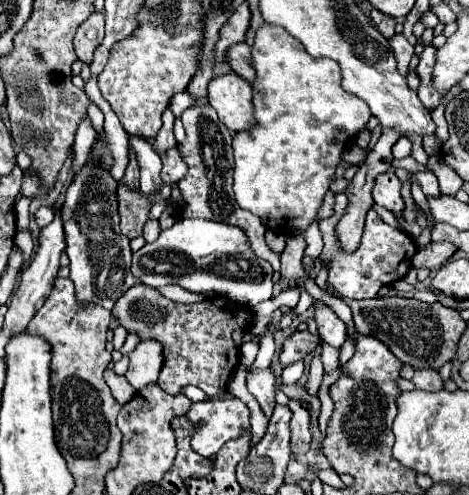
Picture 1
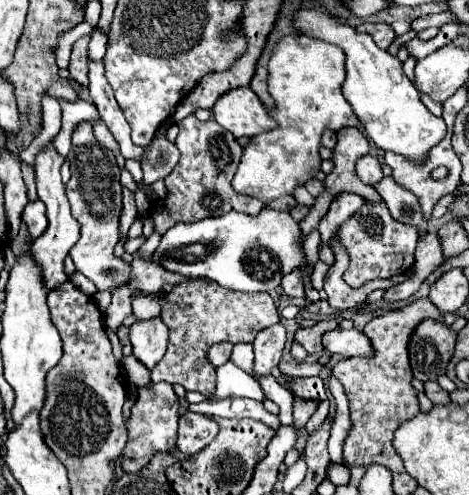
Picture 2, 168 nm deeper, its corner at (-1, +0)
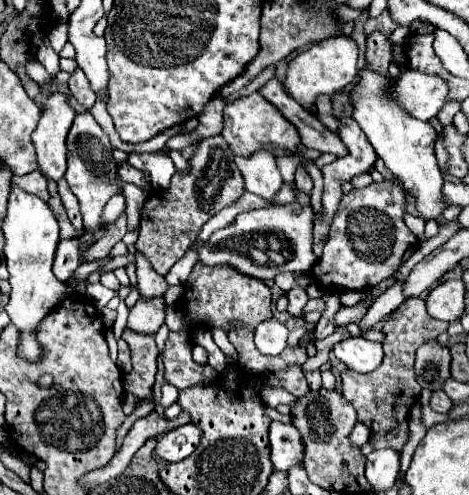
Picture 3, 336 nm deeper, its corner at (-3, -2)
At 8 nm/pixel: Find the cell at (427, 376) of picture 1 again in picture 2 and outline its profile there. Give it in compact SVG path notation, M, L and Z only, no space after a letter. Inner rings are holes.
M426 382L424 384L424 392L426 392L426 396L434 402L434 404L448 404L450 402L450 394L446 392L446 390L442 390L440 386L438 386L438 382Z

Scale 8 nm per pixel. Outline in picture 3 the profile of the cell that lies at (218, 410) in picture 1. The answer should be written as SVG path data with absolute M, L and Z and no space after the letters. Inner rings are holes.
M184 424L158 438L154 456L166 462L180 462L196 450L198 442L200 442L200 430L192 424Z

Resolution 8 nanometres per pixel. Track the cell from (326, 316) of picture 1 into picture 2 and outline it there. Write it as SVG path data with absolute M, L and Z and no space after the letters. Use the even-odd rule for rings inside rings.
M330 330L322 336L322 344L330 354L350 356L372 356L370 340L358 330Z

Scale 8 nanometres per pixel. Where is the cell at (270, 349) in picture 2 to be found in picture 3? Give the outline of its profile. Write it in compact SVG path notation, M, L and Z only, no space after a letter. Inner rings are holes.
M274 318L262 322L254 332L256 348L262 354L270 354L270 356L276 356L286 348L286 338L288 338L286 326Z

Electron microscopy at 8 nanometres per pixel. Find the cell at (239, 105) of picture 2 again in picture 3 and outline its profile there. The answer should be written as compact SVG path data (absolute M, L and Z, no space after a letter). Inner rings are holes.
M250 94L246 98L234 100L232 104L226 104L224 108L224 132L222 132L224 140L228 142L230 150L236 156L252 156L258 150L272 150L272 148L282 148L288 152L298 152L300 146L300 136L296 126L292 126L292 122L288 122L278 110L276 106L272 106L272 102L268 102L262 94Z

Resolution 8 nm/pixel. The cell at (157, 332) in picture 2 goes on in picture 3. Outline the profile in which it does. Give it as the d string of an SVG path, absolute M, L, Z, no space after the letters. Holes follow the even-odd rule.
M140 298L132 308L128 316L128 328L142 332L142 334L156 334L158 328L164 324L164 298L152 298L144 300Z

